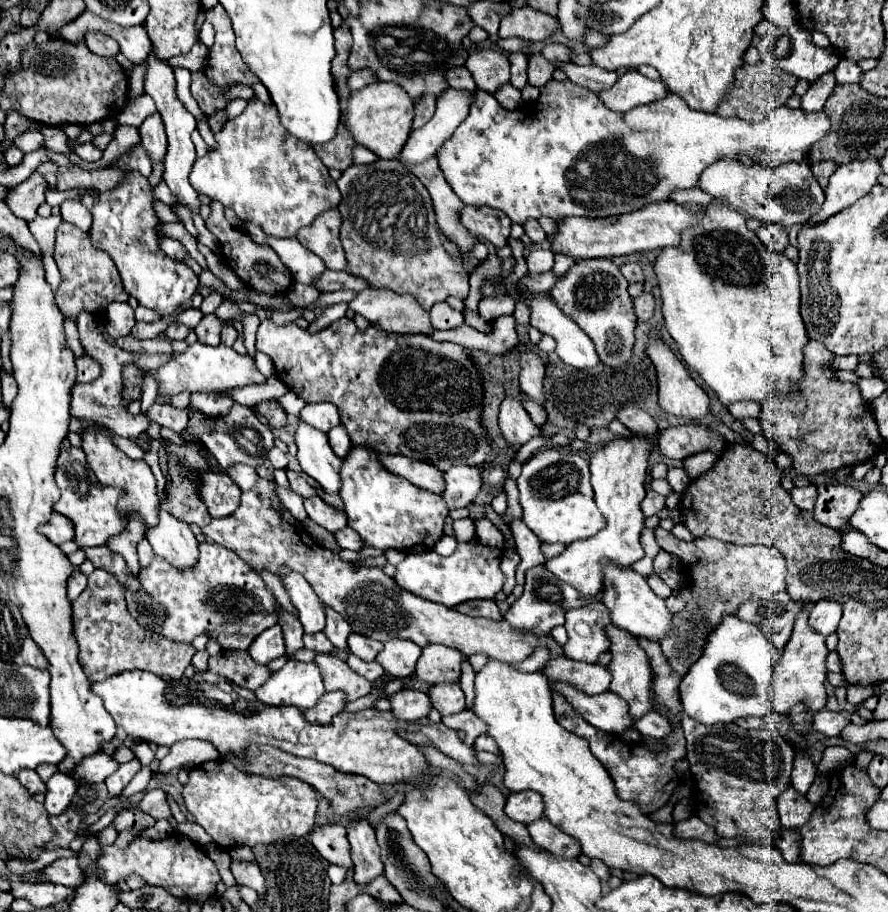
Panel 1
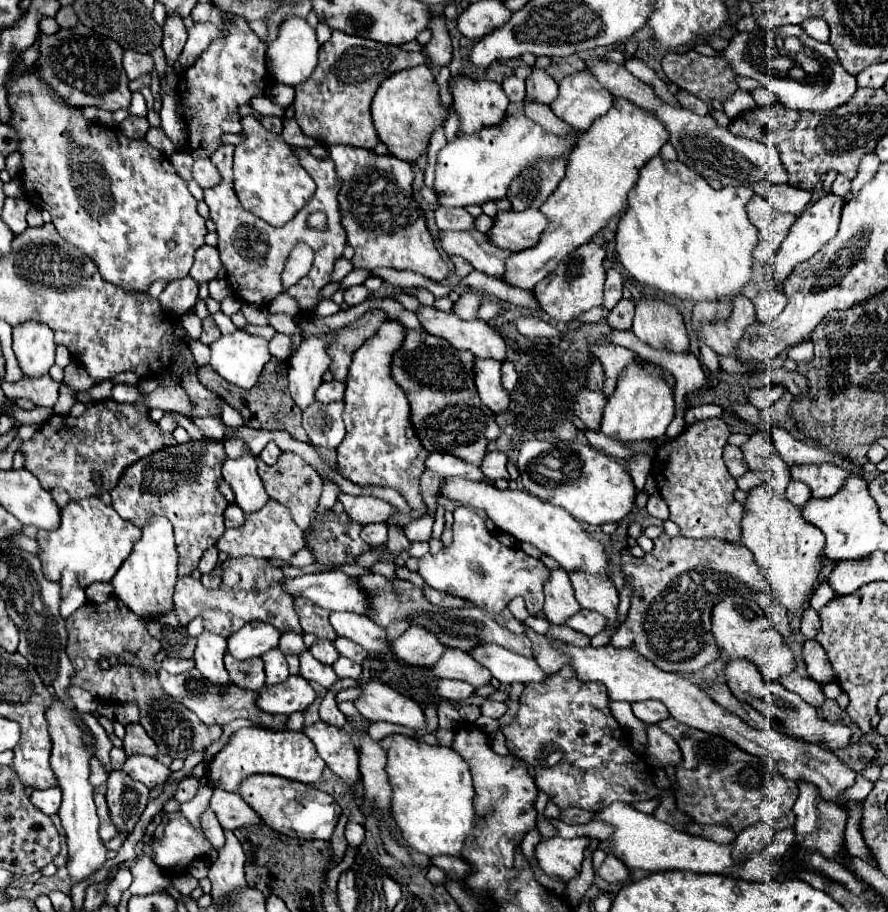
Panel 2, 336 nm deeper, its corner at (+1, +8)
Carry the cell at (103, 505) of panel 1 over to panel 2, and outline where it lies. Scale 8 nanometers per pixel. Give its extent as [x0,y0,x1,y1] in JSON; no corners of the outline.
[38,496,140,586]

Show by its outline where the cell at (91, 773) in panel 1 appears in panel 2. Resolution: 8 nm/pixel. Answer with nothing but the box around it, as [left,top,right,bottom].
[122,756,170,788]

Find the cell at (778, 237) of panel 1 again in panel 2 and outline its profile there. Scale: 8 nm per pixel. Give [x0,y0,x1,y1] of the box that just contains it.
[746,194,796,266]

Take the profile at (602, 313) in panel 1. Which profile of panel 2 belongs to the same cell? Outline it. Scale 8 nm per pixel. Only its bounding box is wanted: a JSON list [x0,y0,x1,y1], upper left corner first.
[534,242,606,322]

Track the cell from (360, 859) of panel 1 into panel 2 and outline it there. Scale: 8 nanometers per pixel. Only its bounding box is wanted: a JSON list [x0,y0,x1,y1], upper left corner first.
[304,722,360,790]

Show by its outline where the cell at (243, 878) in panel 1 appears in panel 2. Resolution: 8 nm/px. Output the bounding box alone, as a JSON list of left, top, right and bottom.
[202,810,224,850]

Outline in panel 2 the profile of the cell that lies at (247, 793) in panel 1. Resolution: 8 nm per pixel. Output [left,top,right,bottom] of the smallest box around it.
[206,728,326,792]

